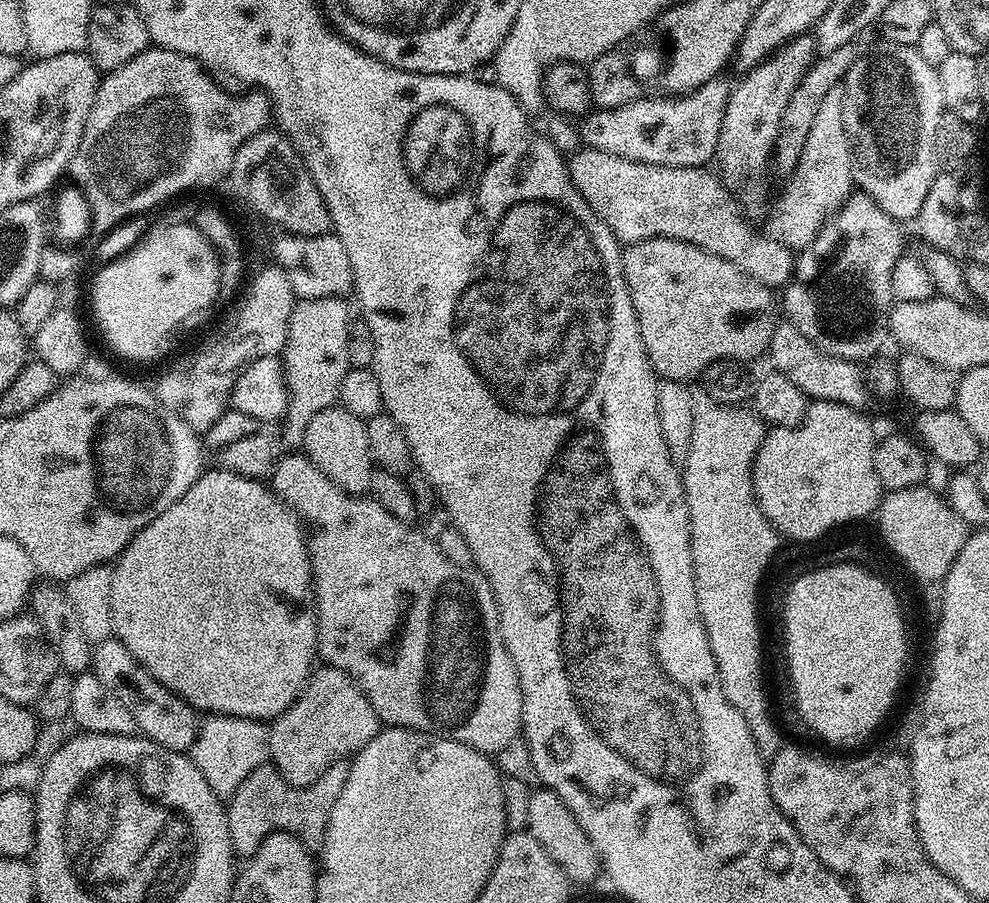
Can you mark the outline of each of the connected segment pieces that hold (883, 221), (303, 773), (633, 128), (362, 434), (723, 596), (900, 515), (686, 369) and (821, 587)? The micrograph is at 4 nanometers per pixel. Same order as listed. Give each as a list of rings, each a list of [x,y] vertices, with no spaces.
[[[863,194],[853,195],[849,200],[836,211],[831,219],[827,220],[822,226],[822,230],[814,238],[814,242],[810,242],[810,246],[799,249],[796,256],[796,270],[791,280],[788,281],[786,287],[783,289],[784,308],[782,304],[782,312],[786,315],[787,323],[798,326],[798,330],[802,330],[802,334],[806,334],[806,338],[810,338],[810,342],[814,342],[814,346],[818,346],[826,354],[837,356],[843,360],[850,360],[853,362],[871,361],[876,355],[875,352],[883,346],[886,341],[886,329],[888,327],[888,309],[894,303],[892,294],[892,271],[896,268],[896,263],[900,261],[900,257],[905,255],[906,248],[904,248],[904,232],[901,221],[896,220],[890,214],[886,214],[886,210],[882,210],[882,206],[878,206],[878,202],[874,202],[870,197]]]
[[[320,666],[308,677],[296,701],[271,721],[268,755],[286,782],[305,788],[334,762],[351,757],[370,744],[381,730],[381,718],[363,690],[342,670]]]
[[[717,78],[693,92],[664,98],[668,100],[641,98],[626,106],[592,110],[579,121],[578,136],[587,147],[618,158],[671,168],[698,168],[716,155],[729,91],[730,84]]]
[[[333,406],[314,414],[310,418],[310,426],[306,426],[306,434],[302,445],[308,459],[334,482],[352,496],[367,493],[372,486],[374,465],[370,454],[370,438],[366,438],[366,423],[354,414],[350,414],[339,406]]]
[[[703,386],[693,387],[692,397],[694,431],[690,437],[690,454],[682,466],[682,475],[692,527],[692,561],[698,610],[706,638],[710,642],[710,650],[714,654],[714,662],[718,666],[722,690],[728,695],[730,706],[734,706],[734,710],[746,718],[746,726],[750,726],[754,746],[758,746],[760,755],[771,758],[782,747],[782,739],[780,740],[780,728],[776,725],[771,710],[764,705],[768,700],[768,692],[760,681],[764,676],[764,668],[760,665],[760,616],[756,613],[756,599],[760,596],[760,579],[763,578],[768,563],[773,563],[777,549],[781,547],[782,537],[768,521],[766,514],[762,514],[752,489],[752,467],[760,443],[764,441],[766,425],[755,414],[747,416],[743,407],[714,402],[714,398],[706,394]]]
[[[925,486],[888,492],[874,513],[875,520],[884,539],[883,547],[918,579],[928,580],[924,582],[943,581],[970,535],[968,523],[954,512],[947,499]]]
[[[650,238],[643,240],[637,244],[629,244],[623,249],[622,259],[624,261],[624,281],[628,287],[628,293],[632,299],[632,305],[636,311],[638,318],[638,326],[642,334],[642,342],[644,349],[648,355],[648,361],[652,364],[657,377],[665,380],[682,380],[692,382],[692,379],[699,377],[705,370],[706,366],[710,366],[710,362],[718,362],[719,360],[739,360],[741,362],[749,362],[748,360],[756,360],[761,355],[767,353],[770,346],[770,338],[774,334],[778,323],[778,308],[772,305],[773,289],[767,288],[765,284],[754,282],[754,278],[750,278],[746,274],[742,274],[742,270],[738,270],[738,266],[726,262],[726,258],[718,258],[718,254],[710,254],[706,250],[702,250],[698,246],[694,246],[690,242],[682,242],[674,238]]]
[[[821,563],[820,568],[813,567],[811,570],[801,574],[795,581],[787,585],[788,593],[784,596],[784,656],[788,659],[788,676],[792,679],[792,692],[796,695],[796,708],[800,711],[800,716],[821,736],[824,740],[829,740],[832,744],[840,744],[843,740],[856,740],[859,736],[864,736],[867,732],[872,732],[884,720],[884,715],[892,708],[892,699],[896,696],[896,691],[900,688],[900,679],[904,676],[904,659],[908,656],[908,632],[904,629],[904,612],[900,609],[900,600],[896,597],[896,592],[883,580],[880,576],[875,576],[871,567],[862,565],[860,563],[838,563],[838,564],[825,564]]]

